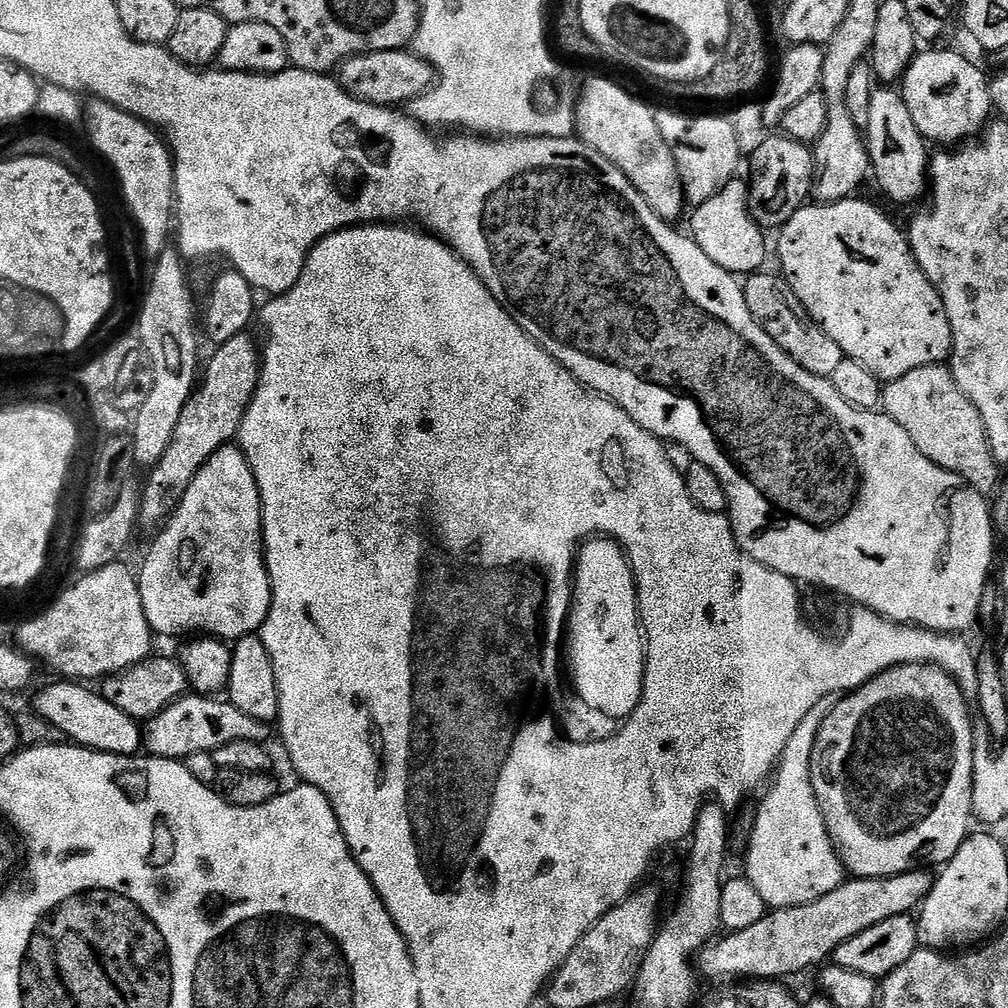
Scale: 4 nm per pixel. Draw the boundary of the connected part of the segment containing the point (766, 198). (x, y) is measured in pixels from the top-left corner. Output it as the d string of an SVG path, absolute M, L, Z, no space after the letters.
M783 134L764 140L752 156L752 180L748 184L748 209L765 230L779 230L803 208L812 190L813 149Z

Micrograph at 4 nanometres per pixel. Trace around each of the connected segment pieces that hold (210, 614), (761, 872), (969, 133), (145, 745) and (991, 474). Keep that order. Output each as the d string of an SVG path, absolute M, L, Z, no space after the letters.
M225 446L219 448L210 459L198 470L194 482L186 490L186 494L180 500L180 505L175 512L168 517L166 523L159 529L156 541L152 544L152 549L148 552L148 557L144 560L144 565L138 568L138 579L140 582L140 593L142 594L142 606L146 610L148 625L152 627L153 633L160 636L184 636L189 634L203 634L208 638L219 638L225 642L235 642L244 636L251 636L259 633L266 618L270 614L272 605L272 583L268 567L264 561L264 511L260 501L260 491L258 482L250 470L250 462L245 458L244 453L236 446Z
M824 696L790 734L786 750L774 769L772 789L764 796L756 812L756 825L748 840L748 872L746 878L762 894L769 909L793 908L830 894L846 879L846 869L840 853L832 843L818 798L812 785L812 755L814 742L822 722L832 713L833 697Z
M921 51L904 71L902 95L906 110L910 110L910 118L914 118L914 126L918 126L925 141L933 145L940 144L936 146L956 146L969 138L979 137L994 116L989 77L984 77L984 72L978 65L971 64L966 57L959 56L956 52Z
M185 694L143 725L142 748L147 755L160 760L183 762L190 754L214 753L227 744L264 742L268 731L269 725L250 718L250 714L242 714L242 710L238 710L238 706L234 706L227 698Z
M928 365L891 381L882 392L883 411L898 422L924 457L947 472L958 474L980 496L993 497L998 486L999 465L993 458L985 424L977 407L954 382L945 365Z

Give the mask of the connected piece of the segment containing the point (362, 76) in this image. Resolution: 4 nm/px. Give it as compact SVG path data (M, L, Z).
M395 48L381 52L359 52L357 56L348 57L338 69L338 83L354 98L386 108L404 106L417 100L432 87L434 73L432 66L417 56L415 51Z

